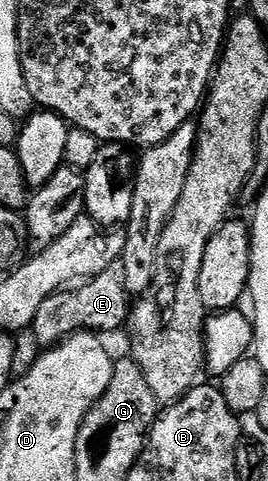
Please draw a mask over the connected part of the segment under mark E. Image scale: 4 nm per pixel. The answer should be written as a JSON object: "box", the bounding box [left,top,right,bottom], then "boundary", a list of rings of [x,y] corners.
{"box":[30,260,130,347],"boundary":[[[119,260],[110,263],[110,267],[106,267],[106,271],[102,271],[102,275],[89,277],[87,281],[77,284],[75,287],[68,287],[50,295],[50,299],[46,299],[46,303],[42,303],[42,307],[38,307],[38,315],[34,315],[30,333],[36,336],[40,347],[51,347],[60,344],[67,337],[72,337],[76,333],[99,331],[104,334],[112,333],[115,329],[123,330],[129,312],[130,294],[126,287],[126,267],[123,260]]]}

